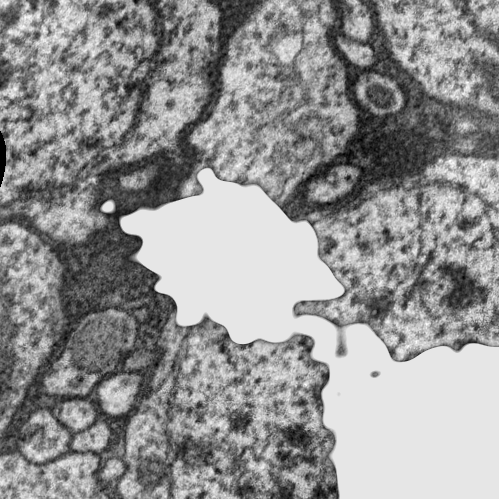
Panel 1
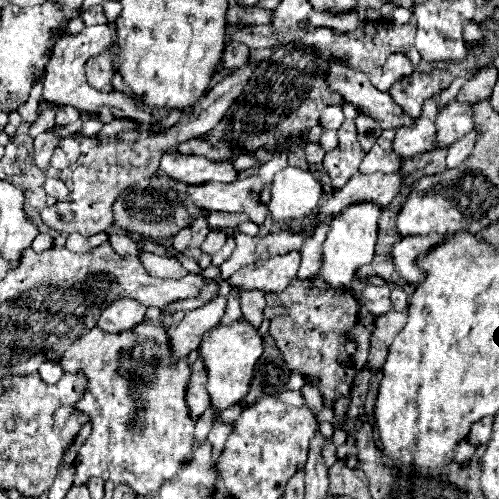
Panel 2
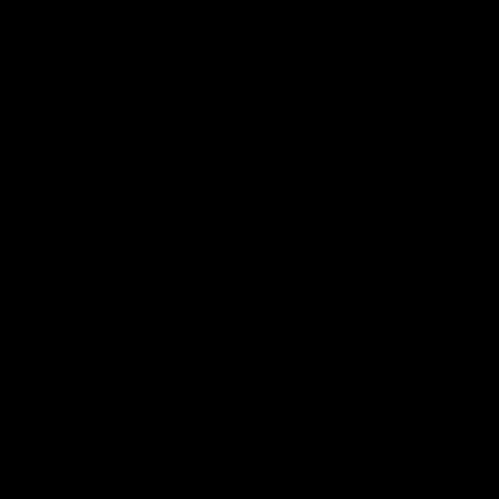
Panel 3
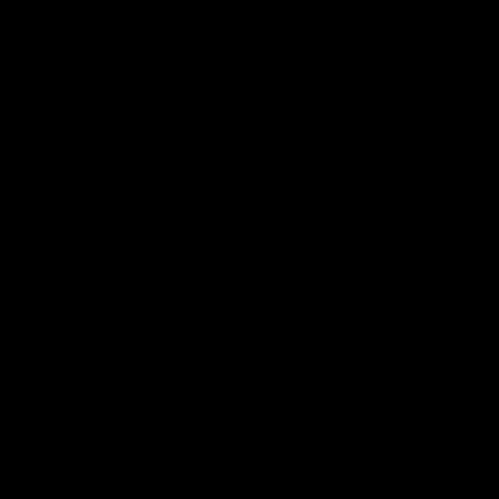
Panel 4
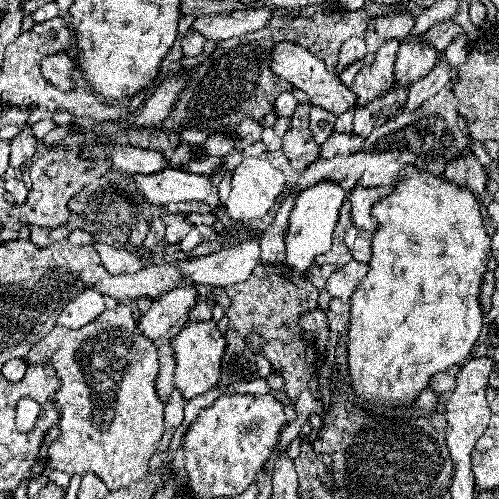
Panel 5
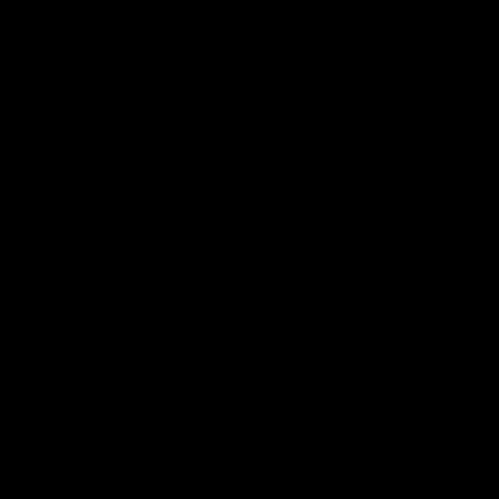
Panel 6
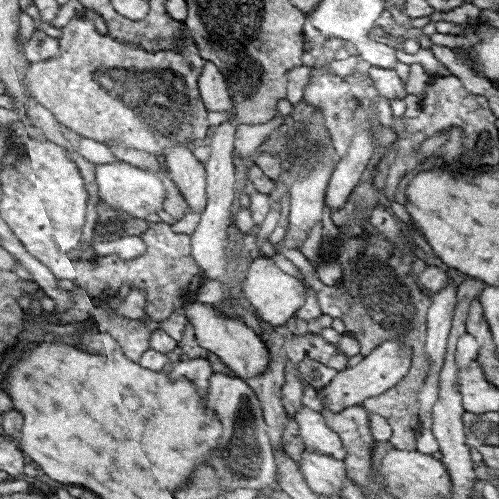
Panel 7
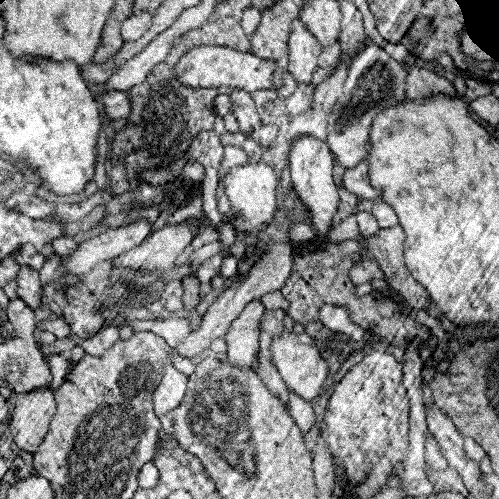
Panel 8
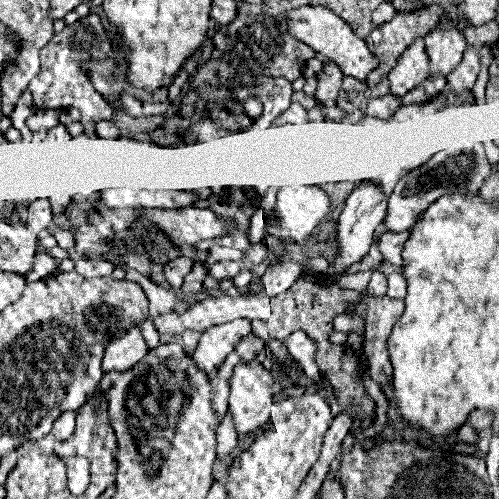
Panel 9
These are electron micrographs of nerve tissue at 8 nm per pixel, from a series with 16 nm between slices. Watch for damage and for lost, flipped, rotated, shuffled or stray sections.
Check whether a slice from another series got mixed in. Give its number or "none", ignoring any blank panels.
1

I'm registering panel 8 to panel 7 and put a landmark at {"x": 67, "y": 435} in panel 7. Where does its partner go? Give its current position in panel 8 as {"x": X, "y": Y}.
{"x": 492, "y": 237}

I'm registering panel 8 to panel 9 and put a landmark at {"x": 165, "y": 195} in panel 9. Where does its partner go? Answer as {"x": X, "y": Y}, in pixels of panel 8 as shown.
{"x": 121, "y": 238}

